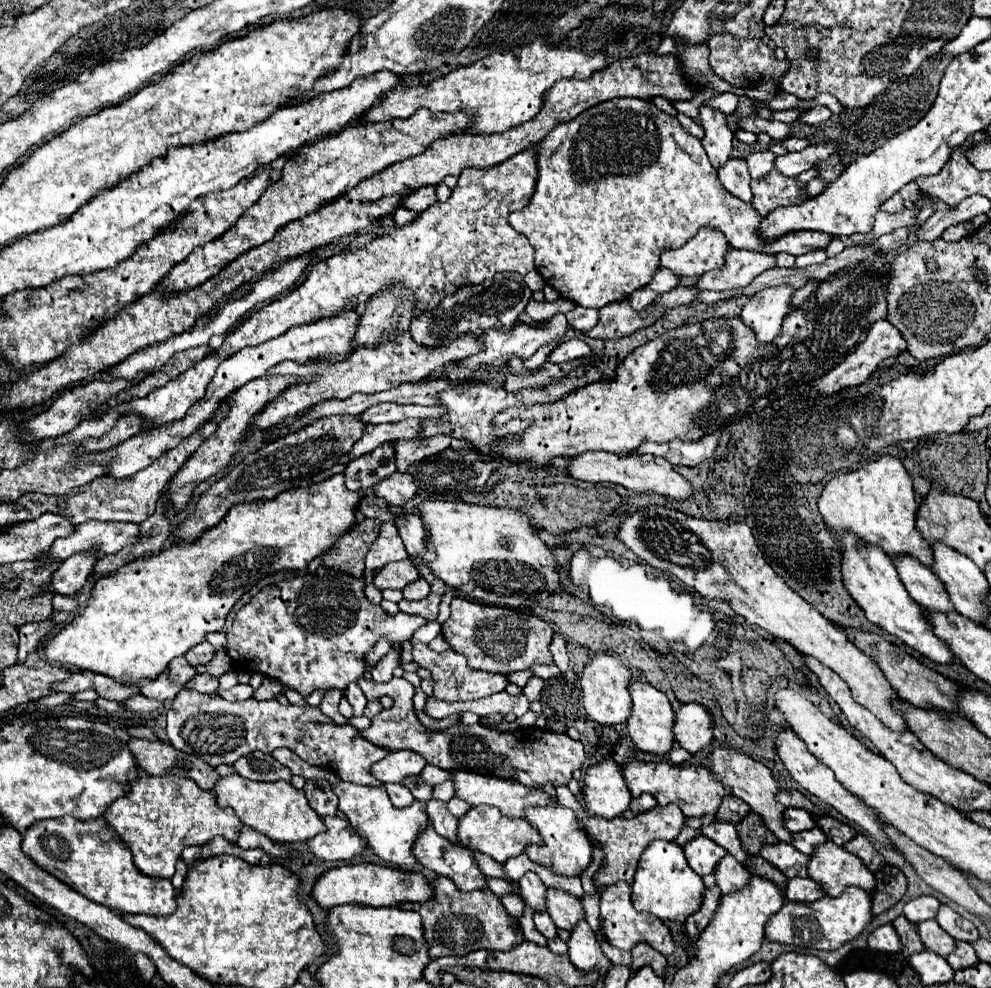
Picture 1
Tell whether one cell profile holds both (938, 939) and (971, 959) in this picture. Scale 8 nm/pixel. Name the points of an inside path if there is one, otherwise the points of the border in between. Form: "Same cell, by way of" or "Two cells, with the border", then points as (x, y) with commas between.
Two cells, with the border (946, 959), (946, 956), (948, 956), (948, 954), (951, 954), (956, 949), (957, 941)

